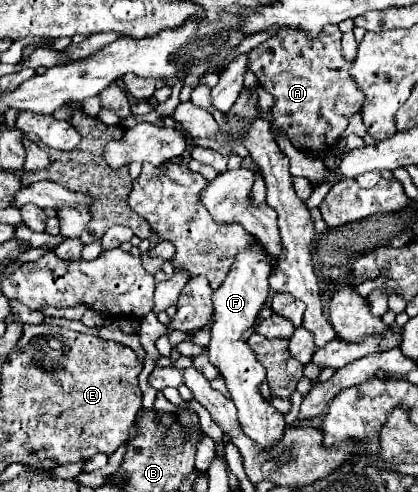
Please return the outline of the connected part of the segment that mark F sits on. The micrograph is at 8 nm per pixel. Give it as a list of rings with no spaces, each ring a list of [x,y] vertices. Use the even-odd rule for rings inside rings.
[[[259,245],[241,251],[221,287],[213,293],[213,307],[215,307],[215,321],[211,325],[211,341],[207,345],[209,361],[221,371],[223,379],[227,381],[227,389],[231,393],[233,403],[239,411],[239,423],[243,433],[253,439],[257,445],[267,447],[281,439],[285,429],[283,415],[261,395],[259,387],[265,381],[265,367],[257,359],[255,351],[249,347],[243,335],[253,327],[261,307],[269,297],[269,275],[273,271],[273,263],[269,253]]]

